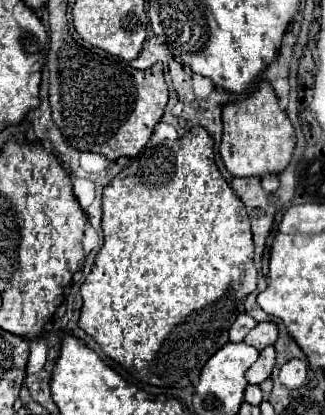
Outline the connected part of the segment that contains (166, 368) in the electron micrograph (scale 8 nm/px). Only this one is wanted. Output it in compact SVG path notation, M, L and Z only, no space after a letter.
M195 126L189 130L187 136L179 140L163 140L159 144L143 148L143 152L133 158L133 162L123 168L105 188L103 188L103 236L105 244L95 256L95 264L87 280L81 284L81 298L83 298L83 310L79 318L79 326L97 340L97 344L103 348L103 352L119 362L129 374L133 374L137 380L153 384L153 386L175 386L175 388L185 388L189 384L199 382L199 372L203 364L223 346L229 342L227 332L235 318L239 316L239 306L241 300L257 288L257 270L253 264L253 238L251 238L251 228L249 228L249 218L245 212L243 202L231 186L225 182L221 176L217 164L215 164L215 154L213 154L213 138L203 126Z

